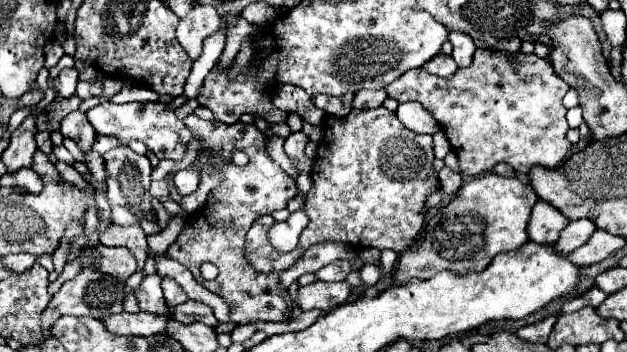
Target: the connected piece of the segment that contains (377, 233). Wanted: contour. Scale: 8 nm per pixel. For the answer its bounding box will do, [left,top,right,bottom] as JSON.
[246,107,438,273]

